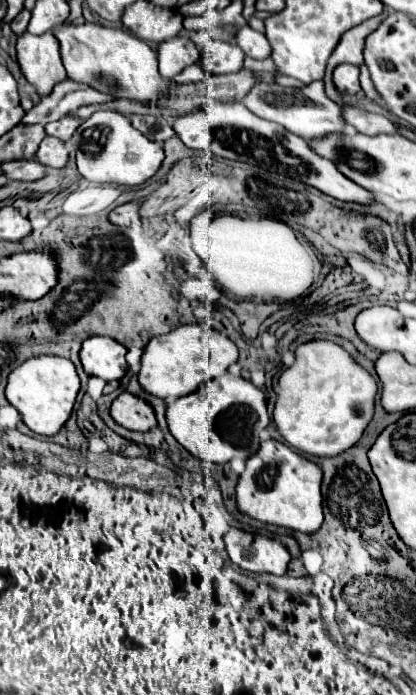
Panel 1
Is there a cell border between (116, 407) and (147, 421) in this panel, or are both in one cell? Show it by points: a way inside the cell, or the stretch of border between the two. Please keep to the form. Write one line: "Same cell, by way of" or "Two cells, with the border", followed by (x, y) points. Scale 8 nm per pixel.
Same cell, by way of (146, 422)

